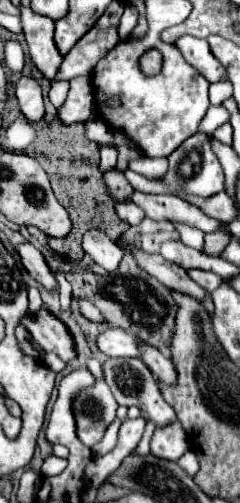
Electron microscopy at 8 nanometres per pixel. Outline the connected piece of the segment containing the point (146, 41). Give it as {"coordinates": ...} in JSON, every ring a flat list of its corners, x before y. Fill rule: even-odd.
{"coordinates":[[147,33,137,39,120,41,105,55,105,59,95,65,91,79,97,99,119,97,121,101,121,107,111,111,103,121,115,129,123,129,147,157,169,157,173,149,197,133,197,125,209,107,209,81,205,81,205,77,201,77,201,73,181,57,179,49,155,37,157,33],[151,47,157,47,163,53,163,69,157,77,145,77,137,63]]}

